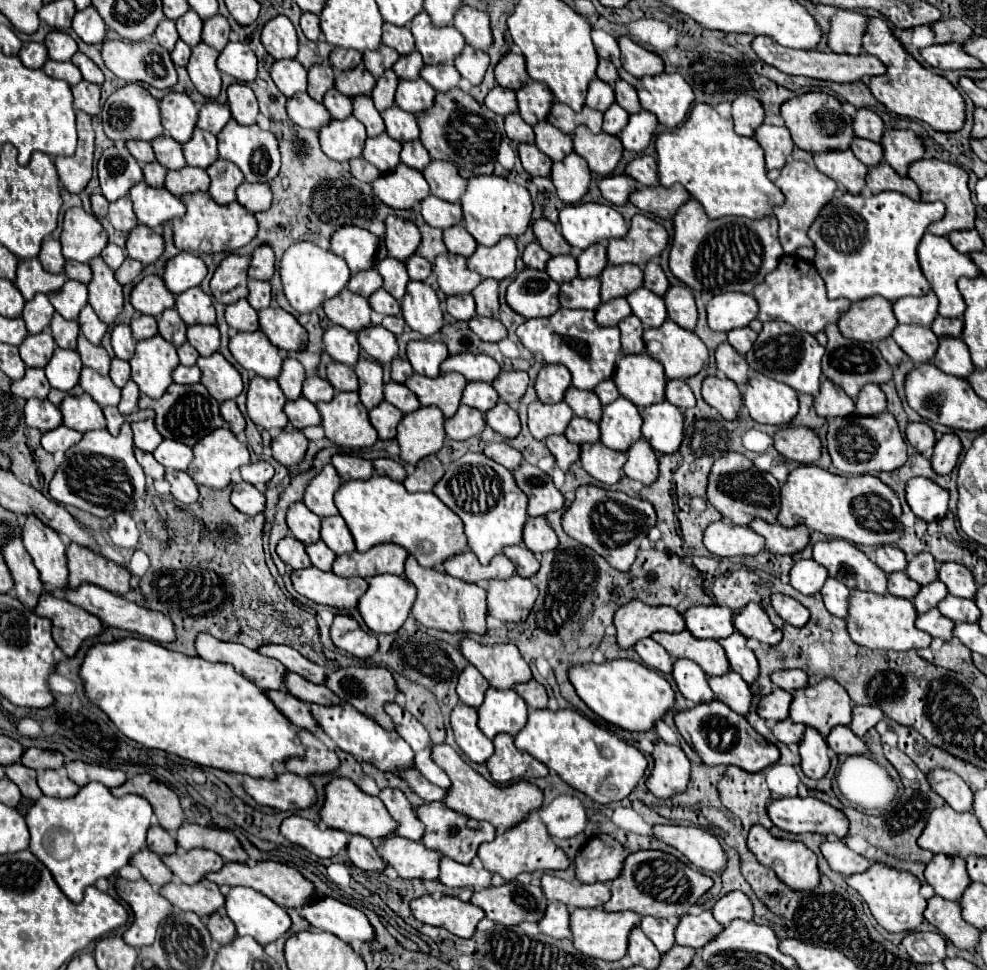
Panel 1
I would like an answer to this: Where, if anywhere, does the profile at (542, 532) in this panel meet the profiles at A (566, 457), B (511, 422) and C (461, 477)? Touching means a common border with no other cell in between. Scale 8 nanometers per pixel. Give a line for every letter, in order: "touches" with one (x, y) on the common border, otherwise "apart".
A: apart
B: apart
C: touches (522, 530)

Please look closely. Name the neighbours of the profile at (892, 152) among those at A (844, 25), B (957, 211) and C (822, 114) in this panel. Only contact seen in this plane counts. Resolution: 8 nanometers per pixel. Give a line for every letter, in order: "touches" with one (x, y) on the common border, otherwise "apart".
A: apart
B: touches (911, 163)
C: apart

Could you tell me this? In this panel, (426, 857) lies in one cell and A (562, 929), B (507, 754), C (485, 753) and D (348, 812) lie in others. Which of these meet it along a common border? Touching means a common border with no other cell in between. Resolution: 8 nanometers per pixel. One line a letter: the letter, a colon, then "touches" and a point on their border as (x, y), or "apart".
A: apart
B: apart
C: apart
D: touches (387, 836)

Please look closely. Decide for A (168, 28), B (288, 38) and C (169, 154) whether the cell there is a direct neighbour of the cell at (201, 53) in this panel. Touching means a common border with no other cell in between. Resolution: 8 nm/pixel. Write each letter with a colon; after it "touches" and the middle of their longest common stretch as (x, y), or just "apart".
A: apart
B: apart
C: apart

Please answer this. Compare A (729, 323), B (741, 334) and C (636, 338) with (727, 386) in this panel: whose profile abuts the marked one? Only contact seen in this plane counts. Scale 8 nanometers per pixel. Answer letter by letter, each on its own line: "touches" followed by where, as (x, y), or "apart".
A: apart
B: apart
C: apart

